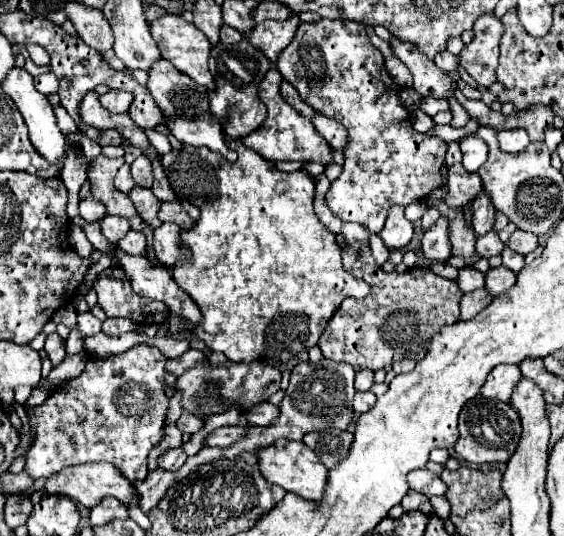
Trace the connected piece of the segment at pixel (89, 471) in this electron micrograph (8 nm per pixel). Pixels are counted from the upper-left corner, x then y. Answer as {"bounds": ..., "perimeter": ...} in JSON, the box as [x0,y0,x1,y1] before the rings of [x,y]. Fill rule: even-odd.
{"bounds":[44,462,136,508],"perimeter":[[[86,462],[86,464],[76,464],[76,466],[66,466],[58,474],[52,474],[46,484],[44,484],[46,494],[62,494],[72,498],[76,504],[82,504],[86,508],[92,508],[100,502],[104,496],[114,496],[124,504],[136,504],[136,492],[132,490],[130,482],[124,482],[124,476],[120,470],[116,470],[108,462]]]}

